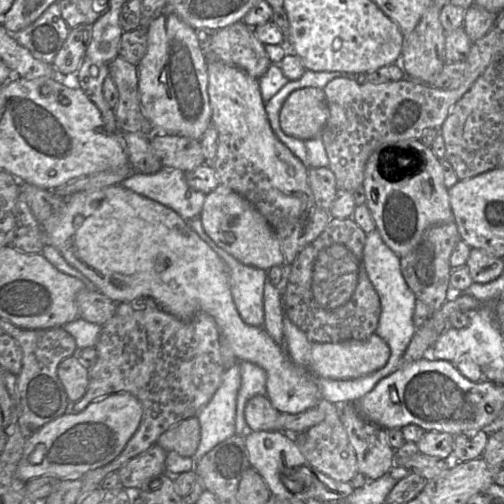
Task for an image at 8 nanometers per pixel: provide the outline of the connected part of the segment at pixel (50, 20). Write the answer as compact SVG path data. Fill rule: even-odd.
M53 3L32 24L12 35L35 58L52 64L69 30L70 27L62 18L58 4Z

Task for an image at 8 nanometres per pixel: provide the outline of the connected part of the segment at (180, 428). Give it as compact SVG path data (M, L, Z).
M197 416L182 420L165 431L157 444L166 452L176 452L184 457L192 457L201 437L201 428Z

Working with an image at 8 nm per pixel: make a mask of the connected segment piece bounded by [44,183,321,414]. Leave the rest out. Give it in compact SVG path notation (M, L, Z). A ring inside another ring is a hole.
M122 183L95 191L77 192L65 198L65 207L63 213L59 217L51 217L44 222L44 238L45 244L50 243L55 246L68 264L80 271L95 284L98 291L117 304L130 302L140 297L150 297L154 299L162 309L181 320L188 320L199 312L205 312L212 316L217 324L220 336L229 343L237 360L254 363L266 371L267 381L265 395L269 398L273 407L281 414L299 414L310 408L316 407L321 400L320 390L315 382L316 376L314 376L307 368L296 365L263 327L250 326L241 319L233 301L226 264L217 253L188 226L187 222L171 208L127 189Z

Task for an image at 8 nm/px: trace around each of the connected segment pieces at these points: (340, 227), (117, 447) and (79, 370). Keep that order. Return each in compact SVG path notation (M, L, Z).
M330 218L323 232L303 247L291 264L285 312L311 342L363 341L375 333L381 302L365 269L365 239L366 234L352 218Z
M118 392L95 400L79 413L68 411L26 438L17 477L25 483L41 476L77 479L105 466L122 452L137 430L141 417L141 403L128 392Z
M71 355L59 363L57 376L71 404L83 397L89 383L89 369L83 365L77 355Z

